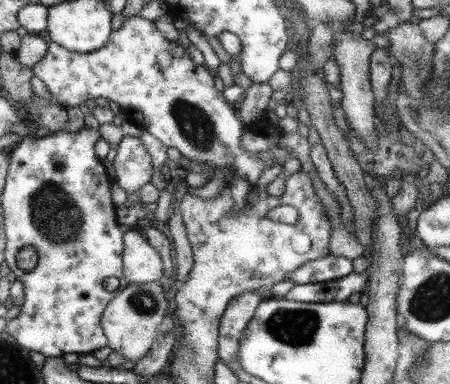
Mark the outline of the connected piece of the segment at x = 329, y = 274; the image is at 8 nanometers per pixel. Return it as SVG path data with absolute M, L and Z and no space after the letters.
M327 254L325 257L306 261L296 270L290 271L286 279L297 285L323 283L345 277L351 272L350 259Z

